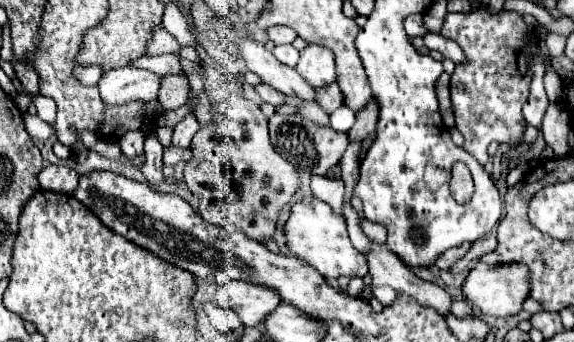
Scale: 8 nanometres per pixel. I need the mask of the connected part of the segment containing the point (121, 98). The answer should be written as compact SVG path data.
M117 68L109 70L99 80L99 92L107 104L125 104L131 100L155 100L161 88L163 76L137 70L137 68Z

